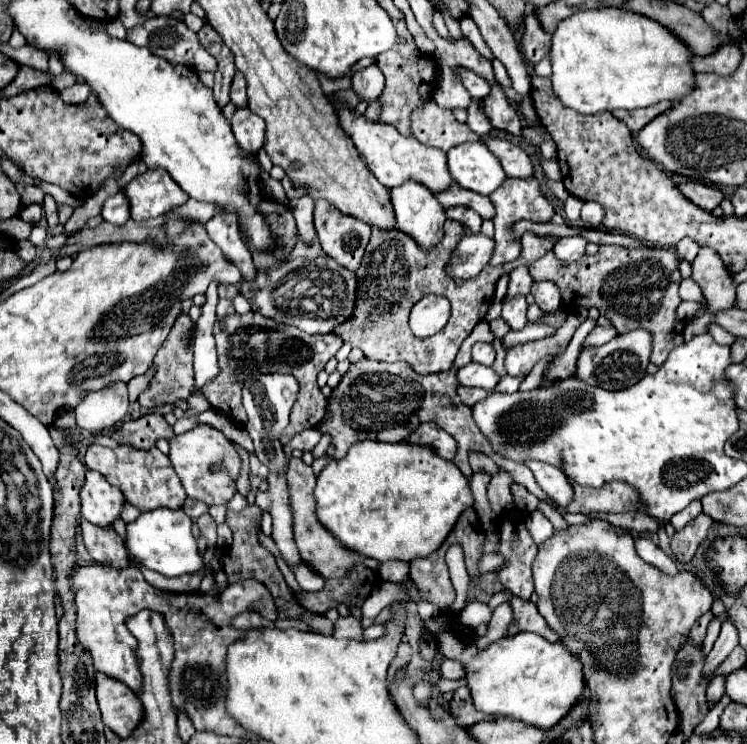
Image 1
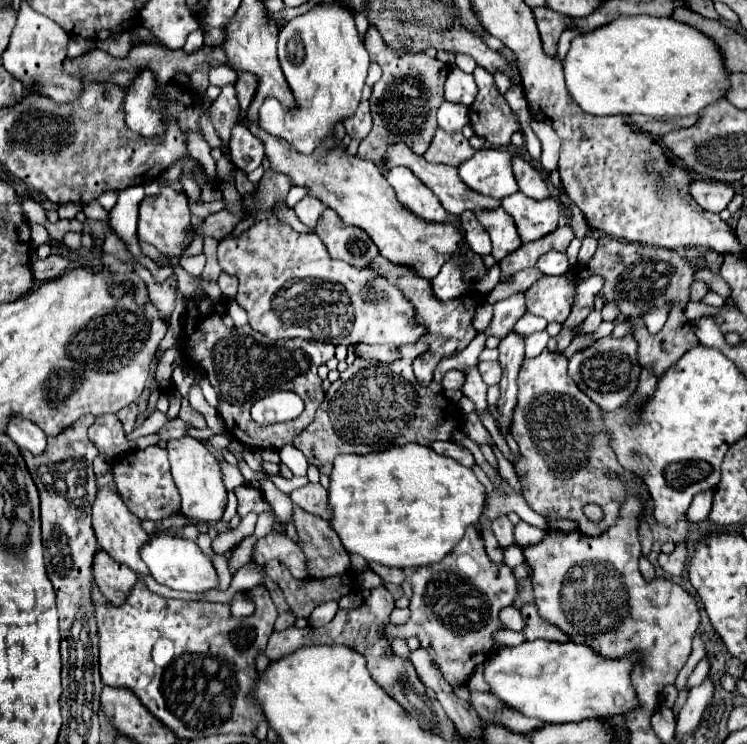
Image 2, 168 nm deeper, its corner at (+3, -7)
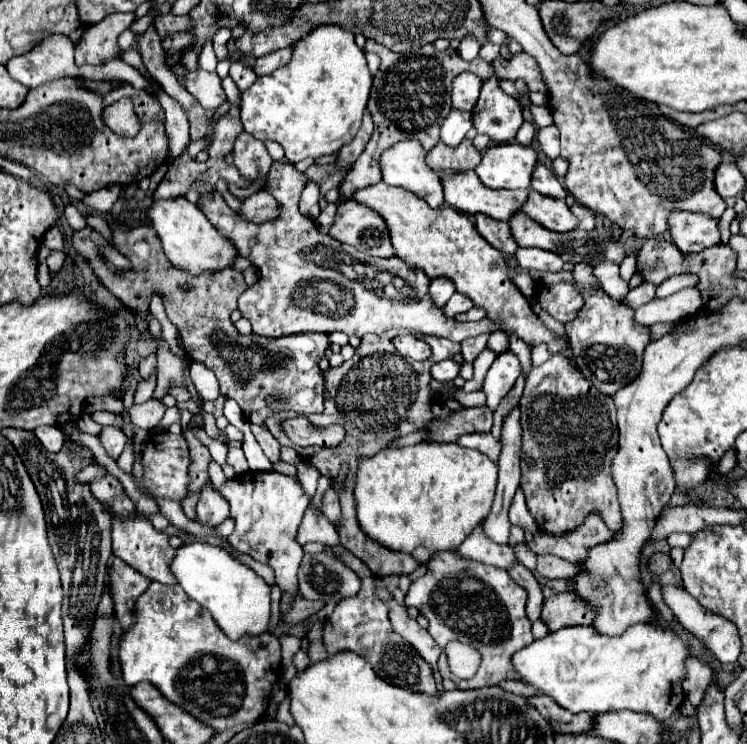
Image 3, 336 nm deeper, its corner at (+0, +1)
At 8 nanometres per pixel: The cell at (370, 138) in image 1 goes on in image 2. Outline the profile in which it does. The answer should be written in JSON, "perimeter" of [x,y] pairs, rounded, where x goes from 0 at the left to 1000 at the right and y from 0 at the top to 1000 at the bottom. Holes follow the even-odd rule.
{"perimeter":[[[527,194],[525,199],[519,199],[519,212],[517,212],[517,226],[527,226],[527,223],[544,223],[549,226],[578,258],[584,258],[584,263],[589,266],[589,274],[594,277],[594,282],[600,282],[602,288],[608,290],[616,290],[618,285],[624,282],[659,282],[659,280],[667,280],[669,277],[669,269],[656,269],[656,263],[643,263],[640,258],[632,258],[621,245],[618,239],[613,237],[613,228],[605,226],[605,223],[594,223],[594,220],[576,220],[570,218],[565,210],[554,207],[546,196],[541,194]]]}

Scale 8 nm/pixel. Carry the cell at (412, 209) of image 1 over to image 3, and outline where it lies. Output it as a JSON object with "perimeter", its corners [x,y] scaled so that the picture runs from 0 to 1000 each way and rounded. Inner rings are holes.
{"perimeter":[[[556,188],[529,194],[513,207],[510,215],[513,245],[521,250],[537,250],[556,263],[566,266],[577,280],[593,277],[593,250],[588,237],[572,223],[569,202]]]}

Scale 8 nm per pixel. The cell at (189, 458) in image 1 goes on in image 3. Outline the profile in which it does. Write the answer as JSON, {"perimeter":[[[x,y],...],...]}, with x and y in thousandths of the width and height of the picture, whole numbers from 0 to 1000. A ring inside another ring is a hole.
{"perimeter":[[[274,651],[266,661],[264,675],[264,699],[269,704],[293,707],[307,694],[304,672],[285,656],[285,651]]]}

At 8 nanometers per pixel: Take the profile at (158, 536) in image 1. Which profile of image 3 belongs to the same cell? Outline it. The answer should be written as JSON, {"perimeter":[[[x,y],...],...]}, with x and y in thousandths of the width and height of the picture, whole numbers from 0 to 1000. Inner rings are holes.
{"perimeter":[[[269,728],[240,734],[226,758],[226,766],[237,777],[245,796],[256,806],[277,817],[288,831],[288,836],[296,841],[296,847],[304,849],[304,855],[309,855],[312,860],[325,852],[341,855],[357,847],[363,823],[360,785],[336,763],[309,750],[299,734],[269,731]]]}

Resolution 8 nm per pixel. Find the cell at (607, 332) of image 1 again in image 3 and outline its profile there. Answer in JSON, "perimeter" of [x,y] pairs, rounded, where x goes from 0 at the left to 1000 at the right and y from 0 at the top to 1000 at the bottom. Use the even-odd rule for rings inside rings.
{"perimeter":[[[914,387],[893,401],[874,401],[850,417],[850,433],[871,438],[877,433],[909,433],[928,425],[938,414],[938,392],[933,387]]]}

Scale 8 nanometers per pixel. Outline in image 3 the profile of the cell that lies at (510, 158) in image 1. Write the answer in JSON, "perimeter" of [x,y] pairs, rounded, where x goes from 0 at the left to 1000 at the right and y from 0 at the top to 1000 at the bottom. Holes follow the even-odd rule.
{"perimeter":[[[727,220],[716,223],[714,239],[711,239],[711,250],[719,258],[724,258],[730,263],[738,263],[738,266],[756,266],[759,263],[756,250],[751,247],[751,242],[735,226],[730,226]]]}

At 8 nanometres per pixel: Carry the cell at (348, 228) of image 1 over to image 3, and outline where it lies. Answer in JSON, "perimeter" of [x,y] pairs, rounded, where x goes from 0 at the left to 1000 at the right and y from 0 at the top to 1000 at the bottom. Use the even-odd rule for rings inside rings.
{"perimeter":[[[462,269],[451,277],[451,290],[440,317],[456,328],[475,331],[491,344],[518,347],[529,341],[513,293],[494,280],[486,280],[486,274],[475,274],[473,269]]]}

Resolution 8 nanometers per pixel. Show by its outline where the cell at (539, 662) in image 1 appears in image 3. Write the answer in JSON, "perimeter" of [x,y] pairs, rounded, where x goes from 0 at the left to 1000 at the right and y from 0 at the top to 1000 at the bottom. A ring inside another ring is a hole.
{"perimeter":[[[850,839],[834,855],[805,855],[794,841],[751,844],[687,879],[684,892],[700,919],[772,957],[847,954],[890,970],[917,941],[912,911],[922,874],[901,844]]]}

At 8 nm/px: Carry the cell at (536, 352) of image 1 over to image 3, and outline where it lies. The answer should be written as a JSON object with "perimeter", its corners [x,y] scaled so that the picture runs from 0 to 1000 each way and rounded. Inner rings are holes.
{"perimeter":[[[740,476],[730,489],[711,495],[695,548],[700,610],[716,618],[714,629],[697,621],[697,656],[722,712],[735,718],[770,712],[794,685],[805,688],[815,712],[829,712],[831,688],[815,632],[826,605],[821,535],[797,527],[794,516],[778,505],[762,481]]]}

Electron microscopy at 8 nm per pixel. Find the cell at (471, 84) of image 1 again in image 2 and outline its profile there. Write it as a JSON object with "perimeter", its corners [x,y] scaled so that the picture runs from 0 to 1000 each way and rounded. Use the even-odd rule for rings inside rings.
{"perimeter":[[[605,89],[594,121],[597,121],[597,134],[629,142],[637,132],[640,116],[637,116],[632,99],[624,99],[613,89]]]}

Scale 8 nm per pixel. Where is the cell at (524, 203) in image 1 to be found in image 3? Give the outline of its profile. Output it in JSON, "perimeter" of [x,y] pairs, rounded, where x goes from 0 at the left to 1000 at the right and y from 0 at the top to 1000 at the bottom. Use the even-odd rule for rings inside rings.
{"perimeter":[[[708,253],[708,266],[697,282],[705,285],[719,301],[740,312],[759,312],[772,304],[772,296],[759,280],[756,269],[727,263],[714,253]]]}

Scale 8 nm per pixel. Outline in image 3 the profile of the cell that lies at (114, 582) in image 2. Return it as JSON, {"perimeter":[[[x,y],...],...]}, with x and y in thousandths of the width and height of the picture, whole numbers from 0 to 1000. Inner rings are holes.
{"perimeter":[[[157,747],[151,750],[149,763],[146,763],[143,790],[146,790],[149,806],[151,806],[151,815],[154,815],[154,825],[159,831],[162,844],[175,841],[178,812],[197,793],[199,782],[202,780],[197,774],[191,774],[189,769],[183,769],[181,763],[175,763],[165,753],[159,753]]]}

